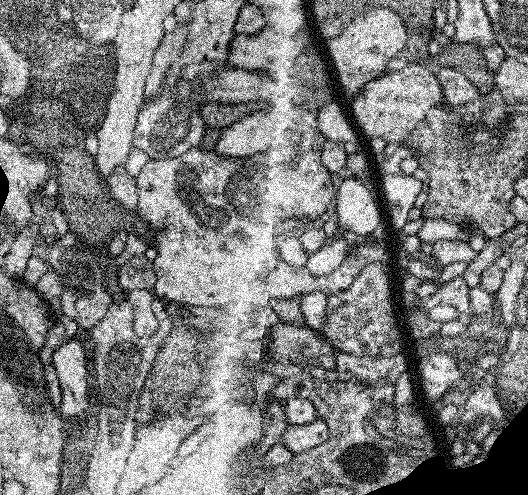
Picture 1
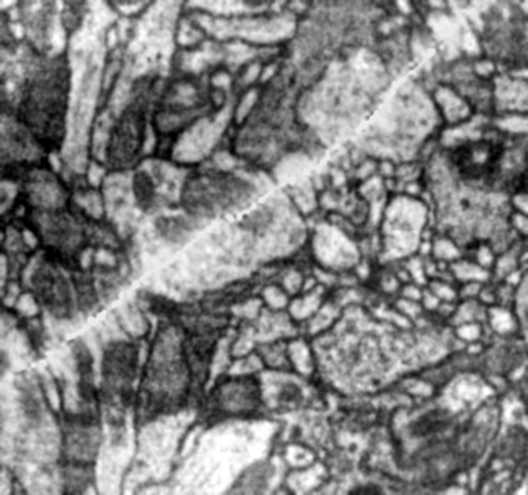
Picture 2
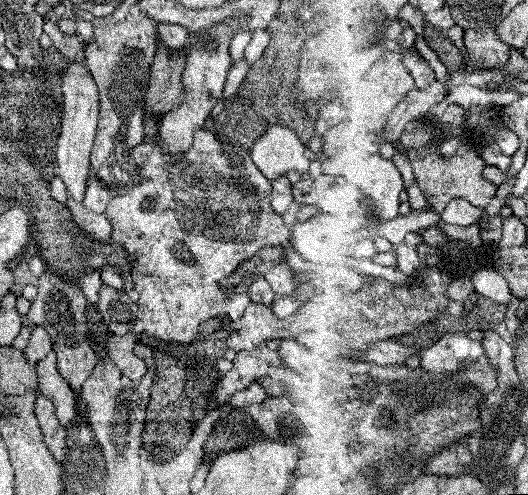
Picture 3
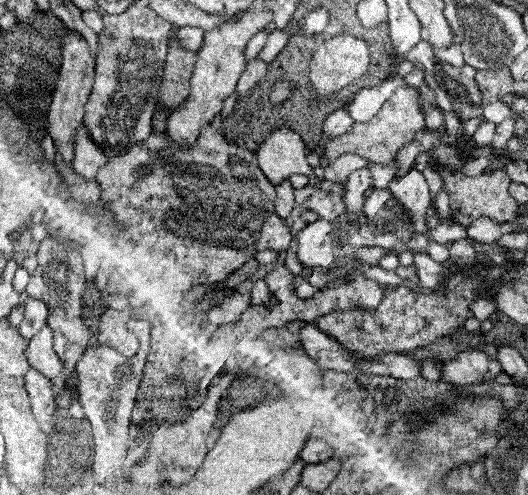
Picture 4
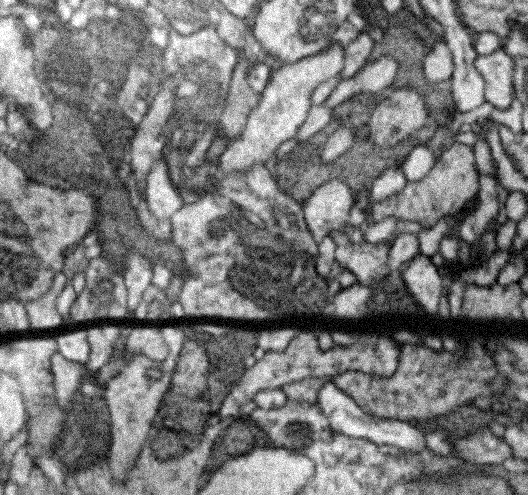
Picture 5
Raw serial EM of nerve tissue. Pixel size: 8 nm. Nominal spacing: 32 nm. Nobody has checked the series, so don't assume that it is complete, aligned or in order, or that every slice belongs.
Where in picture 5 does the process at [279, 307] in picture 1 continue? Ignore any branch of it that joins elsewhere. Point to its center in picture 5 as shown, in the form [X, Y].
[305, 391]

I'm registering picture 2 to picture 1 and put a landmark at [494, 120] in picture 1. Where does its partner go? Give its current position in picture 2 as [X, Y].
[490, 139]

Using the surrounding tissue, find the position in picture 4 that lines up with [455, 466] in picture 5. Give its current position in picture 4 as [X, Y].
[449, 387]

